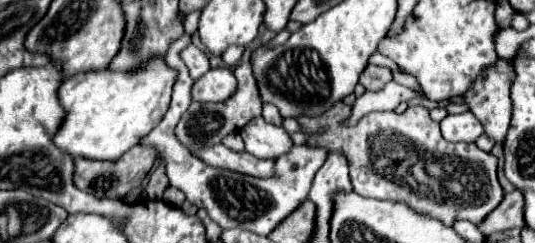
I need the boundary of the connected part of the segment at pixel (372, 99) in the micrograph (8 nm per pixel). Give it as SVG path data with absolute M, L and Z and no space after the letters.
M390 81L380 91L374 91L374 93L366 91L364 95L356 97L346 127L356 125L368 111L392 111L400 101L410 101L410 99L416 99L416 97L420 97L420 93L416 89L398 85L394 81Z

